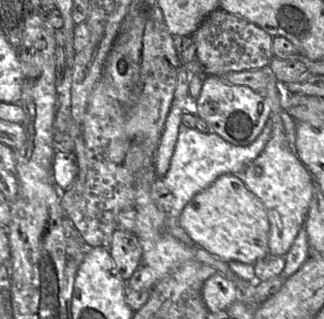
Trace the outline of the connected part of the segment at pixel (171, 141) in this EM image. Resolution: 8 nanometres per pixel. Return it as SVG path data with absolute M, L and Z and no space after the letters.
M177 105L171 106L155 153L154 166L158 178L165 176L169 170L183 113L184 110L181 107Z

